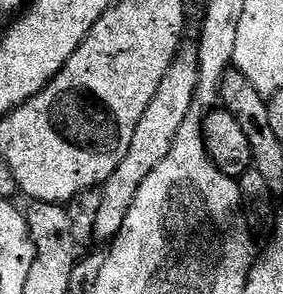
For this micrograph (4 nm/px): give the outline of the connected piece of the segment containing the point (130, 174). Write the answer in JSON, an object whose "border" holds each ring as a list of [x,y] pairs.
{"border":[[[183,48],[172,60],[172,68],[168,68],[168,76],[156,88],[156,96],[152,96],[152,104],[148,104],[148,112],[144,112],[143,119],[136,126],[136,133],[132,136],[132,148],[128,148],[128,156],[120,160],[120,168],[112,172],[101,187],[100,213],[96,215],[94,237],[100,243],[109,243],[117,238],[120,228],[124,228],[124,220],[128,220],[128,208],[132,208],[132,200],[136,200],[136,192],[152,172],[156,172],[164,161],[164,156],[172,152],[172,144],[176,140],[176,132],[184,124],[188,112],[194,103],[196,88],[200,80],[200,64],[198,52],[194,48]]]}

